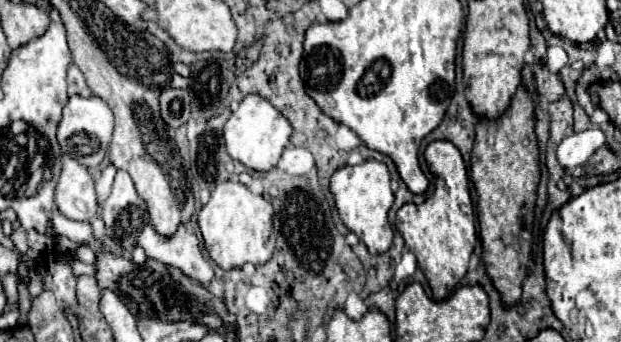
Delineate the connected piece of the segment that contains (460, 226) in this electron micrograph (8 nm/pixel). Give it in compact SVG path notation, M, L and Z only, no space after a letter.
M433 141L425 149L425 161L435 176L435 193L421 205L403 205L397 211L395 227L405 239L405 247L417 257L435 299L447 299L469 267L477 243L473 203L469 195L467 167L459 149L451 141Z

